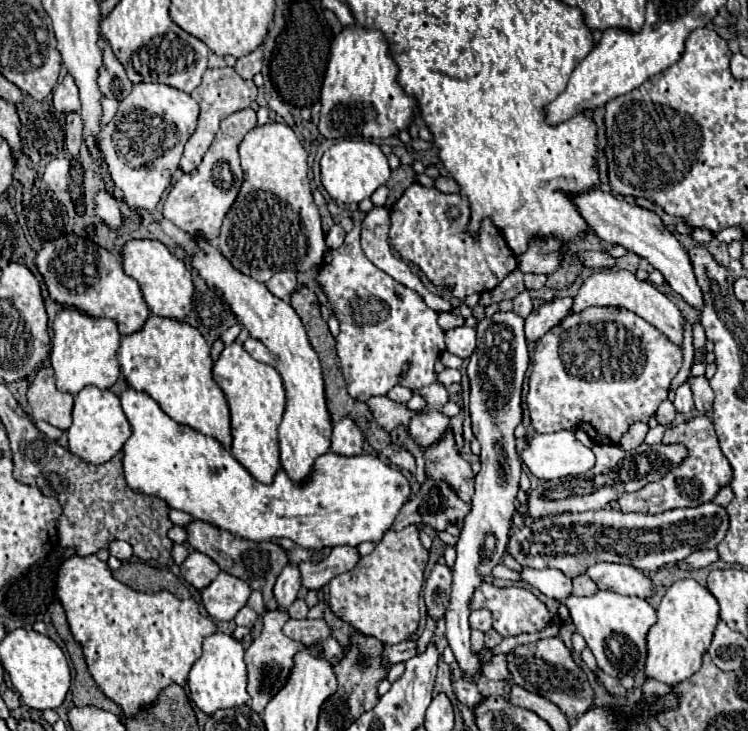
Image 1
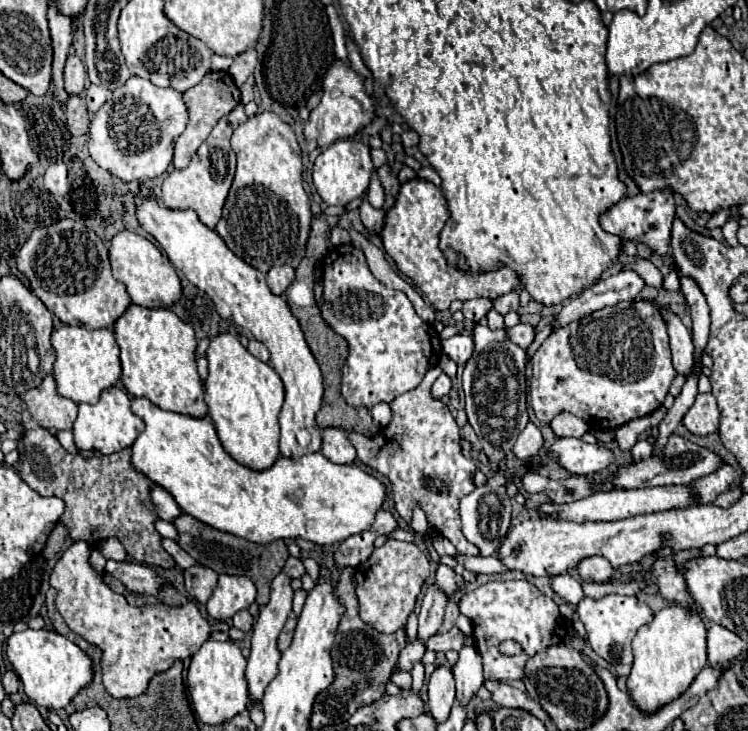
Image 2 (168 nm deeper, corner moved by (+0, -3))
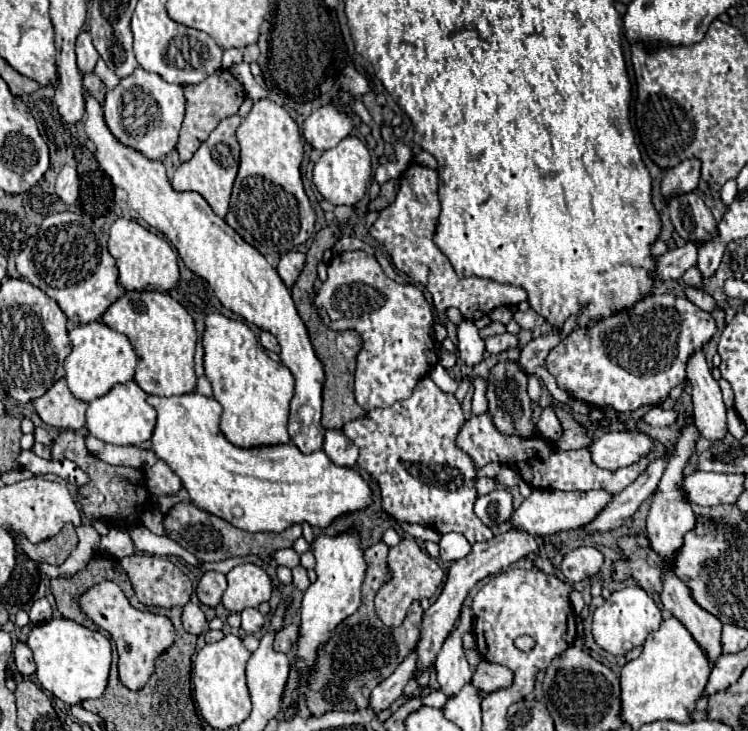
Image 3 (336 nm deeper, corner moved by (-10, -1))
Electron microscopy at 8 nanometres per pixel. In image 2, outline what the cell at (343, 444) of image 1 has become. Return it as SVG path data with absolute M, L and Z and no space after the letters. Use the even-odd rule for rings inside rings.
M329 427L323 431L323 449L321 453L333 463L353 463L357 453L349 443L347 431L339 427Z

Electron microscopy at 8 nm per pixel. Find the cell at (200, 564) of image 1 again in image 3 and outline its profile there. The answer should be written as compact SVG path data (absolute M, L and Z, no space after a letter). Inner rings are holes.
M207 571L203 573L203 577L199 579L197 585L197 597L203 605L207 607L217 607L221 603L223 591L227 589L227 579L223 573L219 571Z

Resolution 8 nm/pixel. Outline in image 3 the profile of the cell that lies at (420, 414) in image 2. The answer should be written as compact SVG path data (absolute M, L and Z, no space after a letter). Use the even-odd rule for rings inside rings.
M423 377L409 399L397 401L391 407L371 409L365 417L343 425L341 431L359 447L357 465L365 469L371 479L377 481L381 491L381 507L387 513L391 513L399 521L419 523L429 529L435 529L437 533L463 533L465 539L473 545L477 541L491 539L493 533L487 525L479 521L479 517L475 517L473 511L473 503L477 499L473 461L465 451L455 447L455 437L463 423L465 417L459 401L451 393L441 391L429 377Z

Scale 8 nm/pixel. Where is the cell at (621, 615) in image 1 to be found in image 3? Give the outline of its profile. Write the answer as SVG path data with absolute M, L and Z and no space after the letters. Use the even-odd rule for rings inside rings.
M623 587L611 593L611 597L593 611L593 637L599 647L611 655L625 655L631 649L639 647L649 633L659 629L661 611L655 605L653 597L639 587Z

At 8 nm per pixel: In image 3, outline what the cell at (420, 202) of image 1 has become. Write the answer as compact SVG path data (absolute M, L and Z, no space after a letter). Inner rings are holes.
M411 163L407 171L399 177L399 191L391 205L379 211L377 221L371 225L371 237L385 247L391 255L393 265L407 273L411 281L421 283L433 297L433 307L437 313L445 313L449 307L457 307L467 321L477 321L489 315L493 309L501 305L517 305L527 301L527 293L515 285L495 283L491 279L459 279L449 263L449 259L437 249L433 243L433 233L437 227L441 203L437 197L437 183L439 175L435 169L423 167L419 163Z

